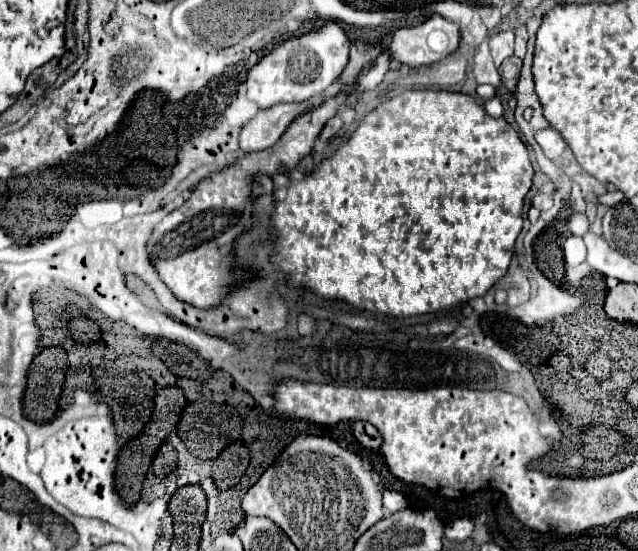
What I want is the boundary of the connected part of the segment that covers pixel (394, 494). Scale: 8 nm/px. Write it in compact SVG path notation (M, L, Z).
M384 489L382 491L382 505L386 509L386 513L396 513L400 509L406 507L406 499L402 493L398 491L390 491L390 489Z

